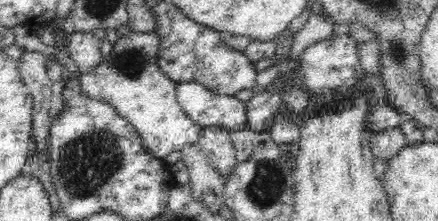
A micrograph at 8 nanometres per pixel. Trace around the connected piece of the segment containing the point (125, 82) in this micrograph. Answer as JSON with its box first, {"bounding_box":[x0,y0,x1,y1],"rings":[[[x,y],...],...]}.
{"bounding_box":[78,30,202,159],"rings":[[[155,30],[148,33],[130,31],[128,34],[118,37],[108,57],[104,58],[104,64],[96,66],[93,70],[78,77],[81,93],[96,101],[103,101],[116,109],[120,117],[132,125],[132,128],[142,138],[142,146],[152,156],[160,159],[166,158],[172,151],[182,152],[184,147],[197,142],[202,127],[192,122],[188,115],[180,108],[177,100],[177,82],[172,81],[165,73],[160,71],[156,58],[159,52],[159,37]]]}

